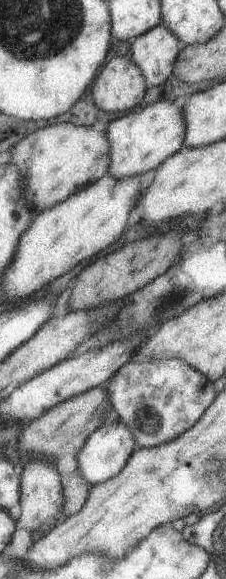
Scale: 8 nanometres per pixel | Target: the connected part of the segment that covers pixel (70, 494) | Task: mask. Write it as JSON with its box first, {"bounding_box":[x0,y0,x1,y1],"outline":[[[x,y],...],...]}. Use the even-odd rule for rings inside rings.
{"bounding_box":[62,465,92,518],"outline":[[[75,465],[68,474],[63,474],[62,481],[66,496],[64,513],[66,514],[65,518],[69,518],[84,510],[90,497],[92,484],[83,476],[78,465]]]}

